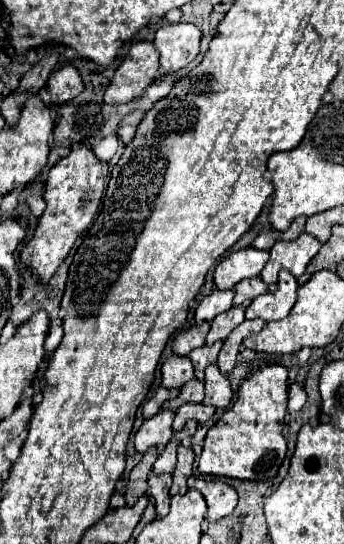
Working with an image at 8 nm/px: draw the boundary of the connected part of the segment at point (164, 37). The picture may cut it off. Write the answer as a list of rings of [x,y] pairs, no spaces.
[[[179,22],[161,26],[155,32],[155,48],[159,50],[161,74],[173,74],[195,60],[199,54],[201,30],[195,24]]]

